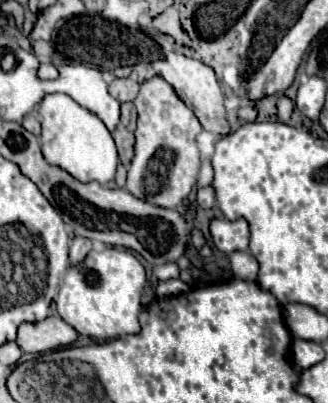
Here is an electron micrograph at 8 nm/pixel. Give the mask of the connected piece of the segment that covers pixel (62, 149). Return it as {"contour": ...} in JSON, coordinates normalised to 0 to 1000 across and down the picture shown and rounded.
{"contour":[[[143,233],[113,278],[125,288],[125,377],[149,407],[204,422],[229,447],[259,457],[277,447],[302,457],[345,452],[363,387],[351,347],[308,293],[241,263],[204,233]]]}

